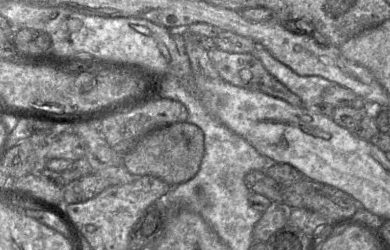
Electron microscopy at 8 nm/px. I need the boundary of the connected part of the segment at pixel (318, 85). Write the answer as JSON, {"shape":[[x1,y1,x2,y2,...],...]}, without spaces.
{"shape":[[257,46,252,54,273,77,296,94,302,100,303,108,308,110,318,107,322,103,324,90,330,84,336,84,319,76,298,75,262,47]]}

